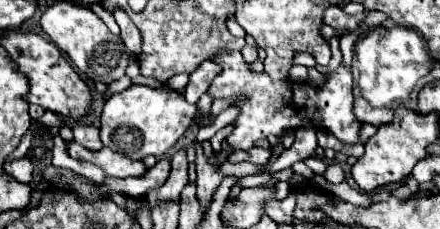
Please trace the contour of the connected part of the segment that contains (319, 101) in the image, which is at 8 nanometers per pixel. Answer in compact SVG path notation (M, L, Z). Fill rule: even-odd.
M240 51L234 53L220 53L214 57L218 65L222 65L222 73L212 81L210 95L214 99L218 97L230 97L236 93L244 93L248 101L236 103L240 107L240 117L234 121L236 129L228 137L228 145L238 149L250 149L254 147L254 141L264 139L268 135L280 135L288 129L298 127L320 127L330 131L334 137L338 137L342 143L358 143L358 131L360 123L356 121L352 113L352 73L346 67L338 67L332 75L326 77L324 87L314 87L310 83L296 83L296 81L278 81L272 83L266 73L252 73L250 65L242 59Z

